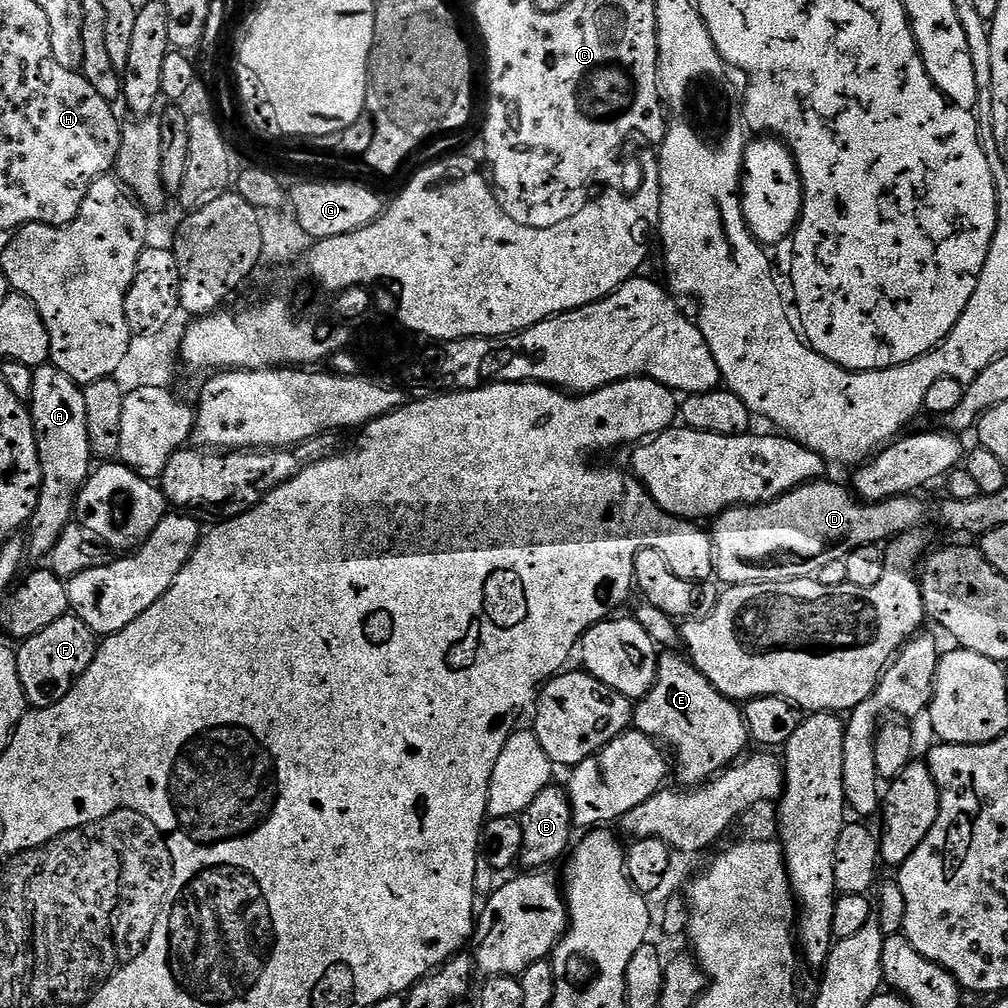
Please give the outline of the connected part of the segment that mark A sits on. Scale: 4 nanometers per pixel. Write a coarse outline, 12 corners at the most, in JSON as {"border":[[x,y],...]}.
{"border":[[34,371],[32,425],[44,480],[27,555],[51,557],[94,457],[81,385]]}

